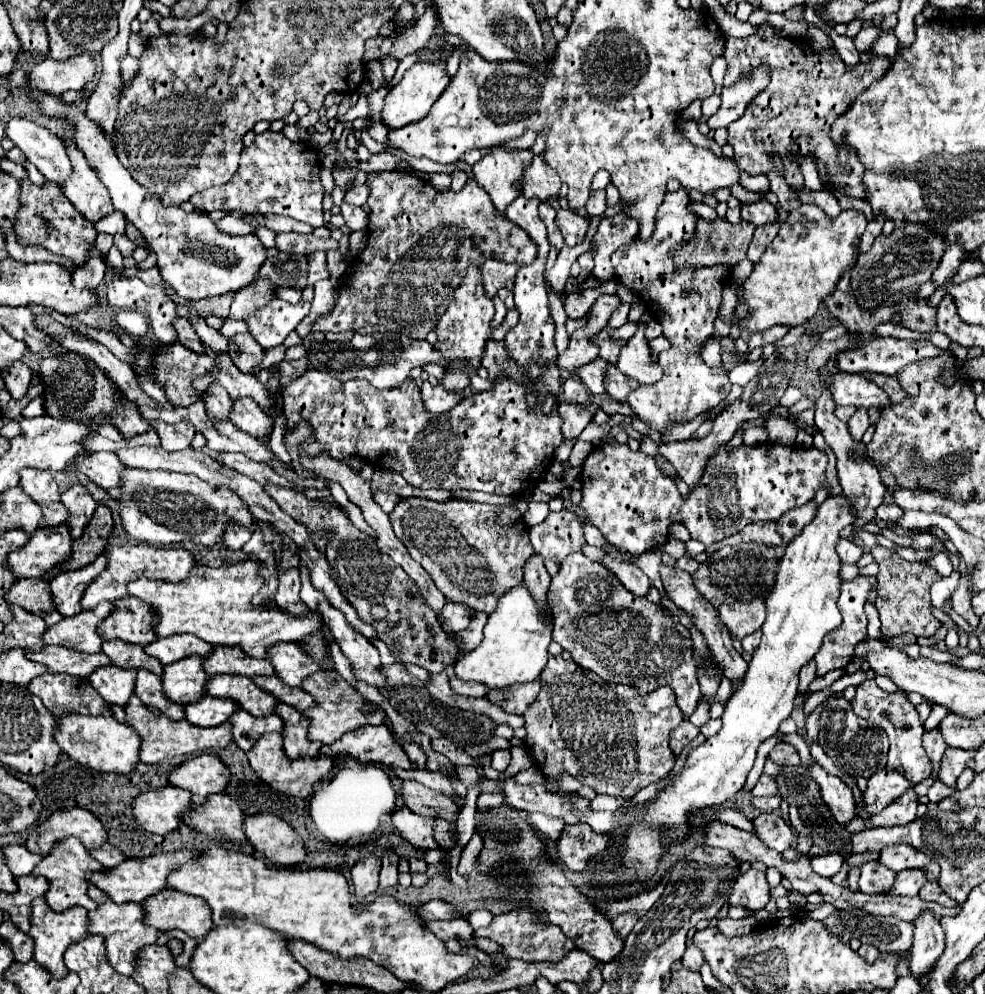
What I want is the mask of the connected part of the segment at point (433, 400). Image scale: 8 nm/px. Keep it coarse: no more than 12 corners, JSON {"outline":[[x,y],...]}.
{"outline":[[423,382],[421,400],[429,412],[443,414],[461,396]]}

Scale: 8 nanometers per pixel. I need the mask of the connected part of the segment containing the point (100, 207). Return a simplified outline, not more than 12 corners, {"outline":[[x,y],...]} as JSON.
{"outline":[[61,136],[73,174],[65,196],[91,222],[115,212],[75,140]]}

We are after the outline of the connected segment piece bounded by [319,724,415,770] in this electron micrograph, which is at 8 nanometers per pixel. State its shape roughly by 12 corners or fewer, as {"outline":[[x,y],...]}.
{"outline":[[361,726],[319,754],[415,768],[387,726]]}

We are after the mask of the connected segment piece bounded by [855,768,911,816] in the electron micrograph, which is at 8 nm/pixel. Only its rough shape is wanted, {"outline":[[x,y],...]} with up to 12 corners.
{"outline":[[879,770],[869,778],[857,812],[879,814],[911,788],[903,774]]}

